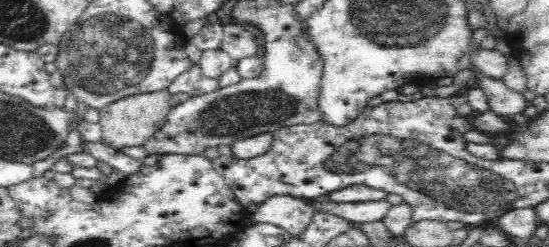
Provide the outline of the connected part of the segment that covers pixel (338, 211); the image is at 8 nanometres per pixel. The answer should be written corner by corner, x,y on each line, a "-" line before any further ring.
386,199
354,203
311,202
311,205
316,213
330,212
344,218
347,222
357,224
381,221
392,207

